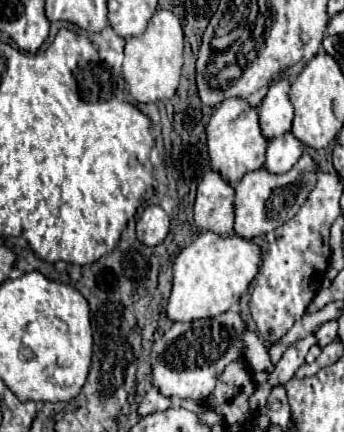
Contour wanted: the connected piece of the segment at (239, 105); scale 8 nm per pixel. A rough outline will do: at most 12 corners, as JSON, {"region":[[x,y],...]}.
{"region":[[225,99],[207,123],[213,171],[227,183],[265,163],[257,109]]}

